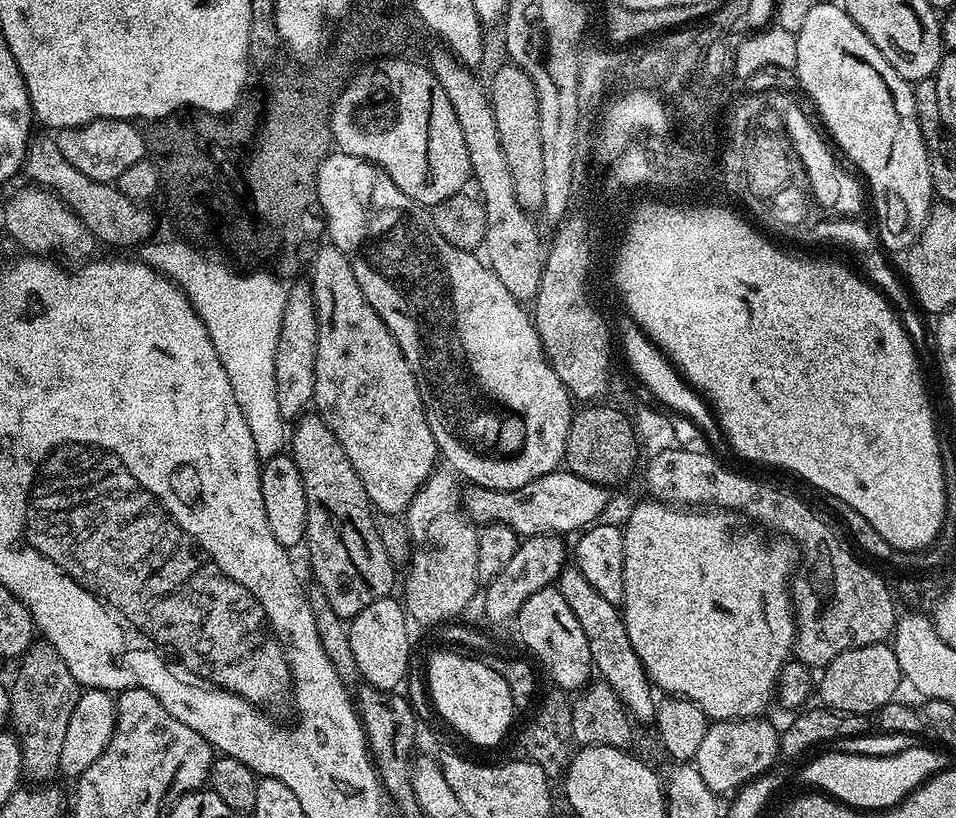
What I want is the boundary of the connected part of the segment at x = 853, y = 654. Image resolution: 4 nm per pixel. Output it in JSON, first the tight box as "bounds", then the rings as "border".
{"bounds":[818,643,902,717],"border":[[[887,643],[871,644],[870,646],[862,646],[861,648],[851,648],[842,654],[838,654],[838,658],[834,658],[822,669],[822,675],[818,680],[818,696],[822,699],[823,707],[833,708],[835,712],[853,712],[859,716],[867,717],[868,712],[872,714],[879,713],[881,708],[885,708],[887,704],[893,703],[897,699],[896,691],[902,686],[902,677],[898,664],[898,658],[895,657],[895,650]]]}

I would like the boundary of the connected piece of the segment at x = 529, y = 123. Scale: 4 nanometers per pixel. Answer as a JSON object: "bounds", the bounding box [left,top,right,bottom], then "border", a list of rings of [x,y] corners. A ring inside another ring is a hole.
{"bounds":[490,62,543,214],"border":[[[505,62],[492,76],[490,99],[494,110],[494,122],[498,126],[498,142],[502,142],[502,154],[506,154],[506,166],[510,166],[510,174],[514,178],[514,198],[518,198],[518,206],[532,214],[543,209],[542,202],[542,134],[538,130],[538,98],[534,90],[534,82],[525,72],[511,62]]]}

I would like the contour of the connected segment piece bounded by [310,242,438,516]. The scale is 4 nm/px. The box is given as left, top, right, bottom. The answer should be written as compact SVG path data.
M330 242L317 248L311 262L310 278L312 278L312 280L310 279L310 287L312 297L316 303L316 325L318 326L312 404L315 411L326 422L326 426L330 426L334 438L338 438L338 442L342 442L342 450L346 450L346 458L350 458L350 466L354 466L354 474L358 474L358 478L362 482L362 490L366 490L366 498L372 503L373 509L385 516L400 516L407 513L414 494L418 494L420 487L431 478L433 472L437 471L438 468L438 464L436 464L436 460L438 461L438 449L434 442L434 434L430 434L430 426L426 418L422 394L418 390L416 376L410 370L410 362L406 362L398 342L392 337L390 330L384 325L380 315L370 306L370 302L366 302L366 298L358 286L358 278L354 278L354 270L350 266L348 256L342 254L342 250L338 250Z

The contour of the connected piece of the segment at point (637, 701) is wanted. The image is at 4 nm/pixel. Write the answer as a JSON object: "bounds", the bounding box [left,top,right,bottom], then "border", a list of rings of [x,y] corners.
{"bounds":[556,565,658,723],"border":[[[565,565],[556,587],[578,618],[582,632],[586,635],[587,646],[590,648],[591,660],[597,675],[610,686],[619,696],[625,711],[637,722],[651,723],[656,717],[658,702],[654,686],[641,664],[641,660],[634,653],[626,634],[625,622],[621,609],[599,594],[590,582],[573,565]]]}

